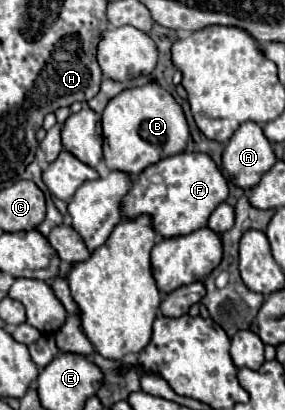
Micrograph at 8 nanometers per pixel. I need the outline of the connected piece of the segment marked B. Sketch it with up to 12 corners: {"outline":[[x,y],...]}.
{"outline":[[157,82],[103,110],[107,166],[137,176],[183,152],[189,126]]}

